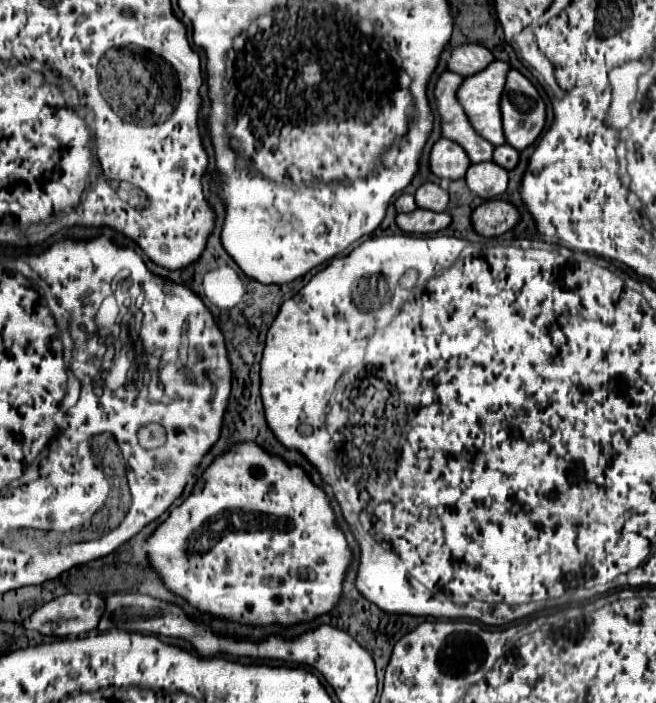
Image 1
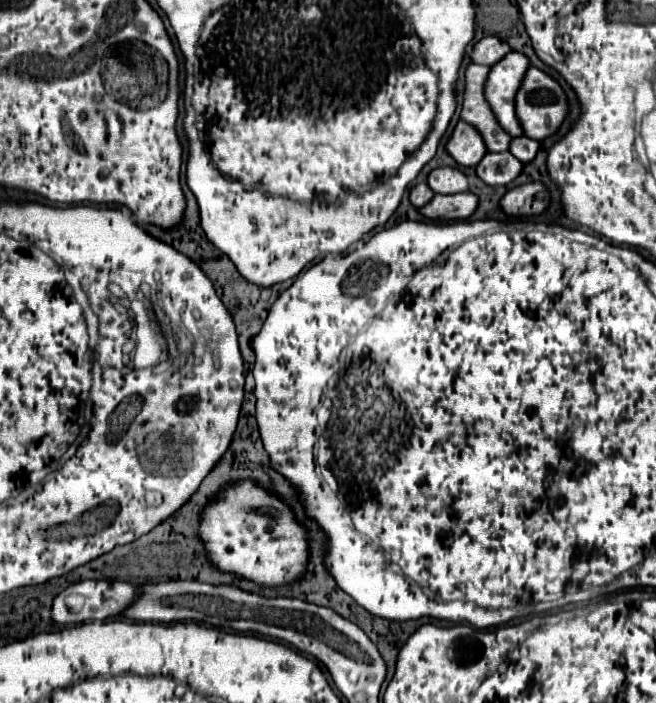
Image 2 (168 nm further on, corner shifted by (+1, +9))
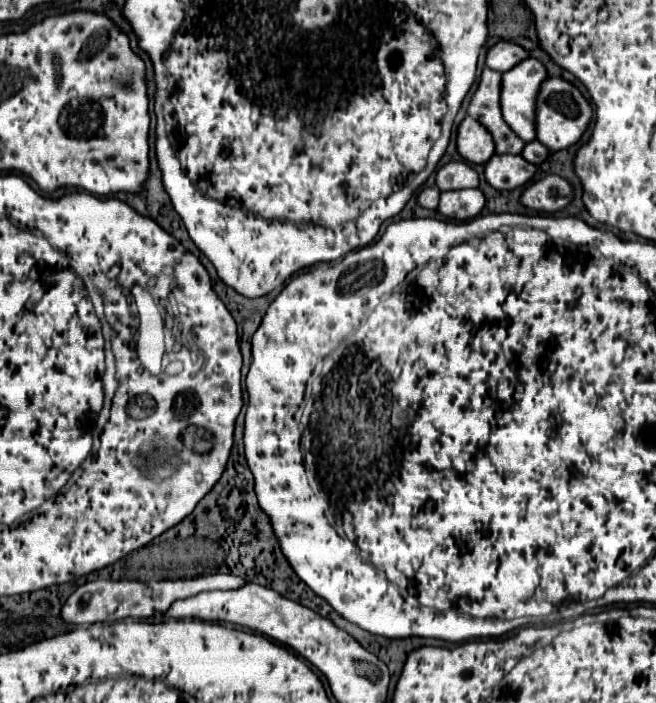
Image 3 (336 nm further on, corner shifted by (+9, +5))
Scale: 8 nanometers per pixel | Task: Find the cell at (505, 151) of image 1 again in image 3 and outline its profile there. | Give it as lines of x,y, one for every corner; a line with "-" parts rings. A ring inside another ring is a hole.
539,140
529,142
527,148
523,150
523,158
529,160
529,162
533,162
533,164
541,164
549,154
551,154
551,150
545,144
541,144

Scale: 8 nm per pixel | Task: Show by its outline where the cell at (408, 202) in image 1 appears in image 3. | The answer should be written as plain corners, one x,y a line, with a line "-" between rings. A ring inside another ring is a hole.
425,188
421,194
419,194
419,204
423,208
429,208
429,210
435,210
437,204
439,204
439,188

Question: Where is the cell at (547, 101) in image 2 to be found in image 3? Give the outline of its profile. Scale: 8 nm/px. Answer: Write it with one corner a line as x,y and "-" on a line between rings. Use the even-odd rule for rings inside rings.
549,78
543,82
543,88
537,98
537,140
547,148
563,150
581,140
587,126
591,124
593,108
583,92
563,78

